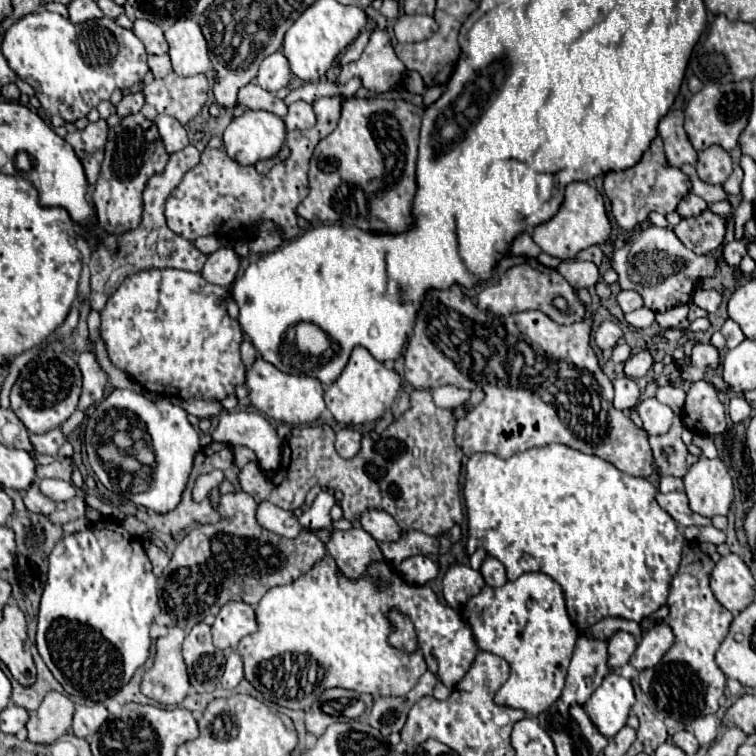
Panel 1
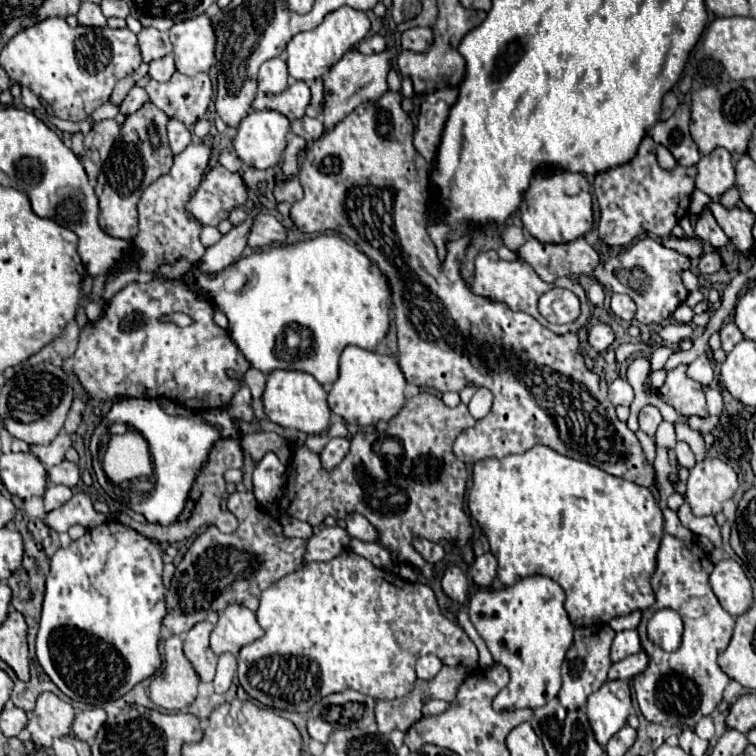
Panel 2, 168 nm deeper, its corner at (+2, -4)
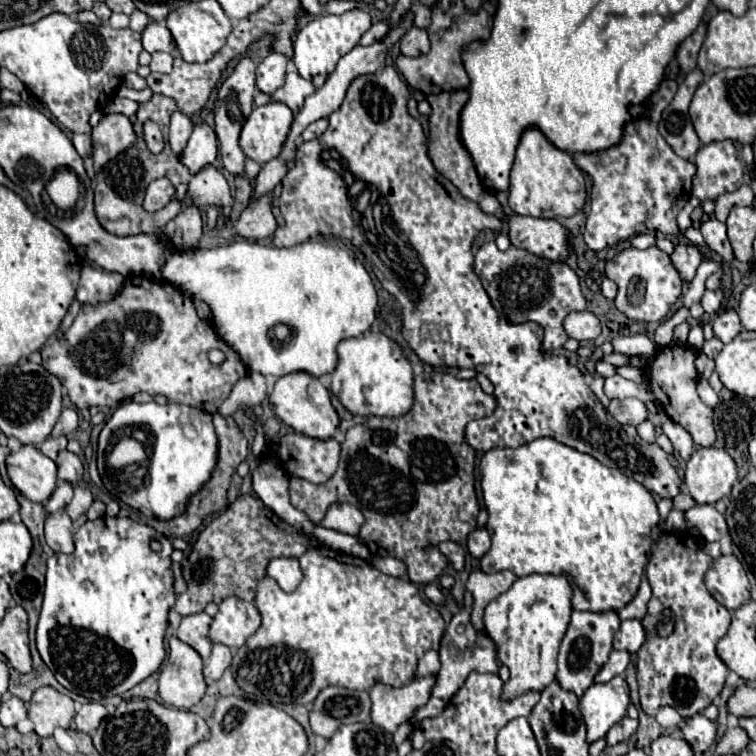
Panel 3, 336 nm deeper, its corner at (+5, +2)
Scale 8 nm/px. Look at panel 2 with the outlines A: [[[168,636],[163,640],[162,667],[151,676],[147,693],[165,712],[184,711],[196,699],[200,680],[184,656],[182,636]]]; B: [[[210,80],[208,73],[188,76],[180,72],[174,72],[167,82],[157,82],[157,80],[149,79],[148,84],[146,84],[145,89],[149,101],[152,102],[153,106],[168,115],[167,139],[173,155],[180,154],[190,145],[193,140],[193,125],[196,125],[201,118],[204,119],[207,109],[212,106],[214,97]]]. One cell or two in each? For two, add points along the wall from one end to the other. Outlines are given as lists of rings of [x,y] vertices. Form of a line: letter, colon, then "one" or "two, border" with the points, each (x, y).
A: one
B: two, border (169, 119), (173, 117), (191, 130)

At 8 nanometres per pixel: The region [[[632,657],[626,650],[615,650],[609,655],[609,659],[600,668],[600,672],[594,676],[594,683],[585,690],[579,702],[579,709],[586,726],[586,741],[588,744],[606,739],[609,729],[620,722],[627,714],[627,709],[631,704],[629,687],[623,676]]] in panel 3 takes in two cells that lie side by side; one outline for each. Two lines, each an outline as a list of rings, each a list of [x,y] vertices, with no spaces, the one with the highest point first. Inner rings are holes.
[[[615,650],[609,655],[609,659],[600,668],[600,672],[594,676],[594,683],[605,683],[611,681],[615,676],[623,675],[632,657],[626,650]]]
[[[623,675],[589,686],[579,702],[587,743],[606,739],[609,729],[626,716],[630,701],[629,687]]]

